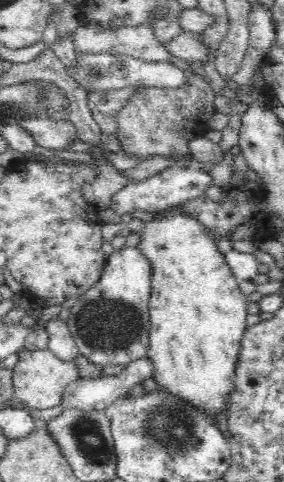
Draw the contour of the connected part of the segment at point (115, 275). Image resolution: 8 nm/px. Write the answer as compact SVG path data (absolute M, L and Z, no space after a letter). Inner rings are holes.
M122 247L107 258L106 267L97 285L88 289L82 299L78 299L69 309L70 316L66 321L79 355L88 362L106 366L128 366L132 361L144 358L149 353L149 303L152 295L152 264L137 248Z

